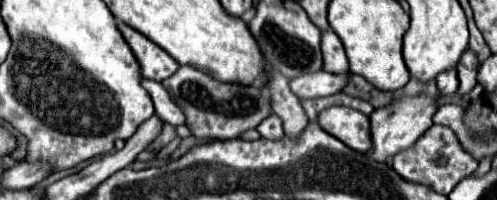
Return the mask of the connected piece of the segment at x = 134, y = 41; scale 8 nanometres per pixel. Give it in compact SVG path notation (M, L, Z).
M118 22L118 30L122 32L124 40L132 48L134 56L138 58L144 78L162 82L170 78L174 70L178 70L178 62L168 52L164 52L160 46L156 46L152 40L148 40L144 34L140 34L138 30L130 28L124 22Z

